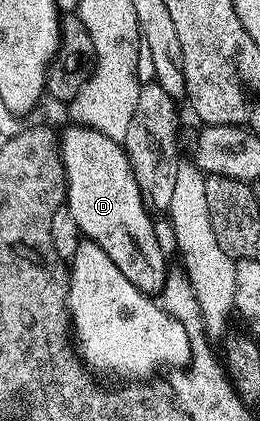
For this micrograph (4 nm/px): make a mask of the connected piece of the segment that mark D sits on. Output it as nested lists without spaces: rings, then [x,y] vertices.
[[[70,124],[70,129],[60,134],[61,161],[65,165],[65,199],[67,208],[75,223],[81,228],[82,234],[88,240],[94,241],[103,251],[107,251],[111,263],[127,275],[127,279],[136,289],[146,295],[157,295],[165,288],[167,276],[167,254],[156,243],[156,231],[154,218],[150,210],[146,208],[141,197],[139,183],[133,174],[131,163],[122,148],[122,142],[107,139],[94,129],[88,129],[86,125]]]

